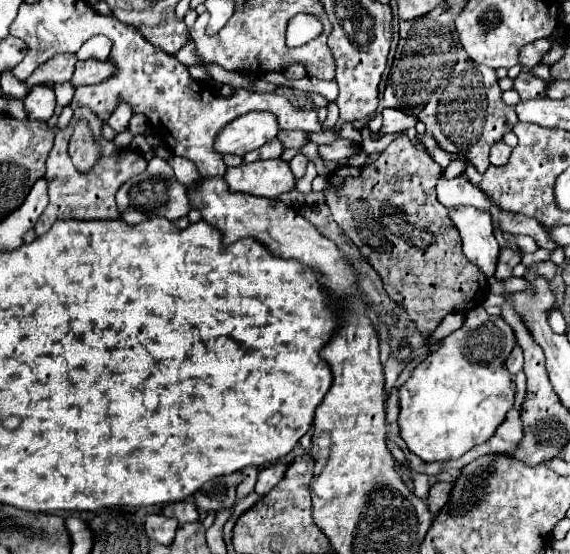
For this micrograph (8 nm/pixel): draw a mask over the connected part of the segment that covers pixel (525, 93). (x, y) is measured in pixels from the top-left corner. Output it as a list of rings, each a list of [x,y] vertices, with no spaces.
[[[522,72],[514,78],[514,90],[520,94],[522,100],[530,100],[530,98],[544,98],[546,96],[546,84],[544,80]]]

